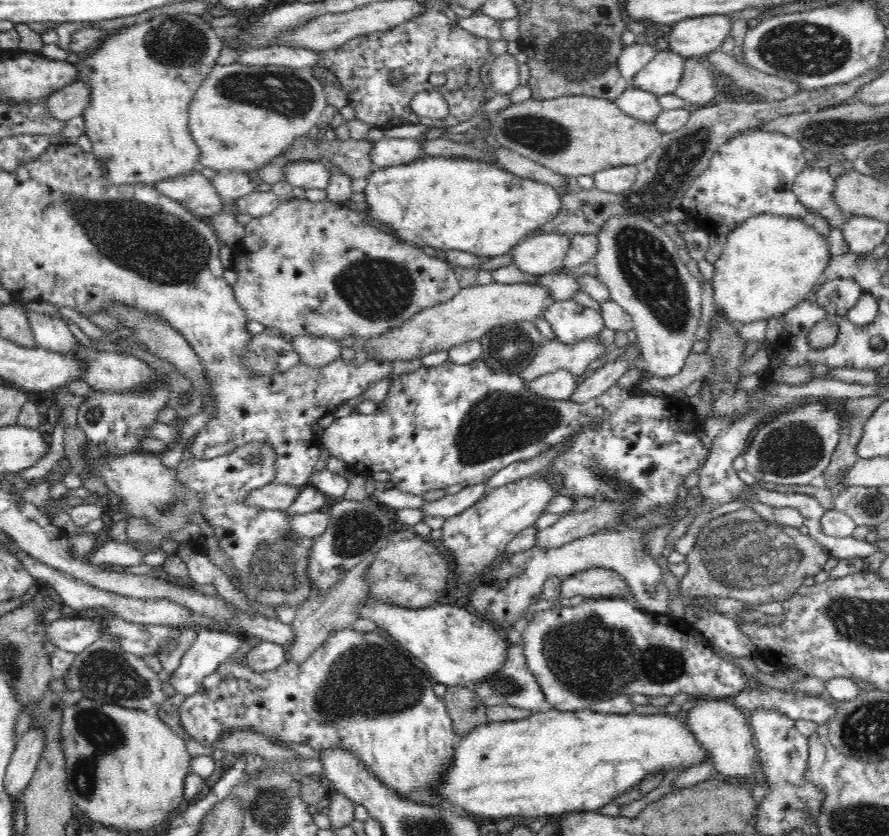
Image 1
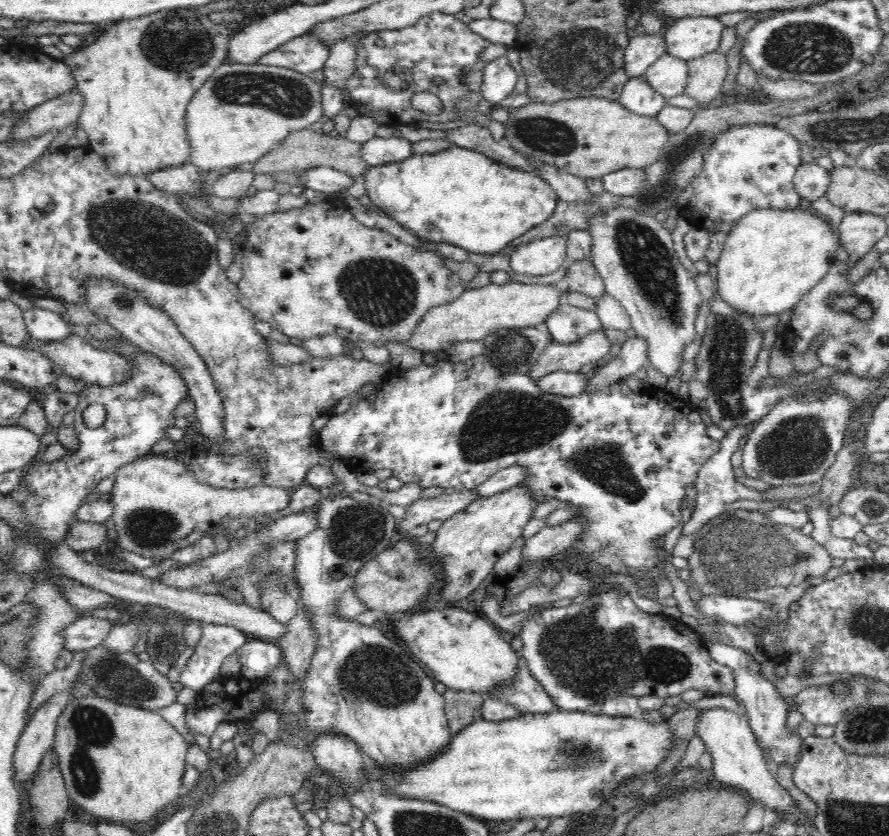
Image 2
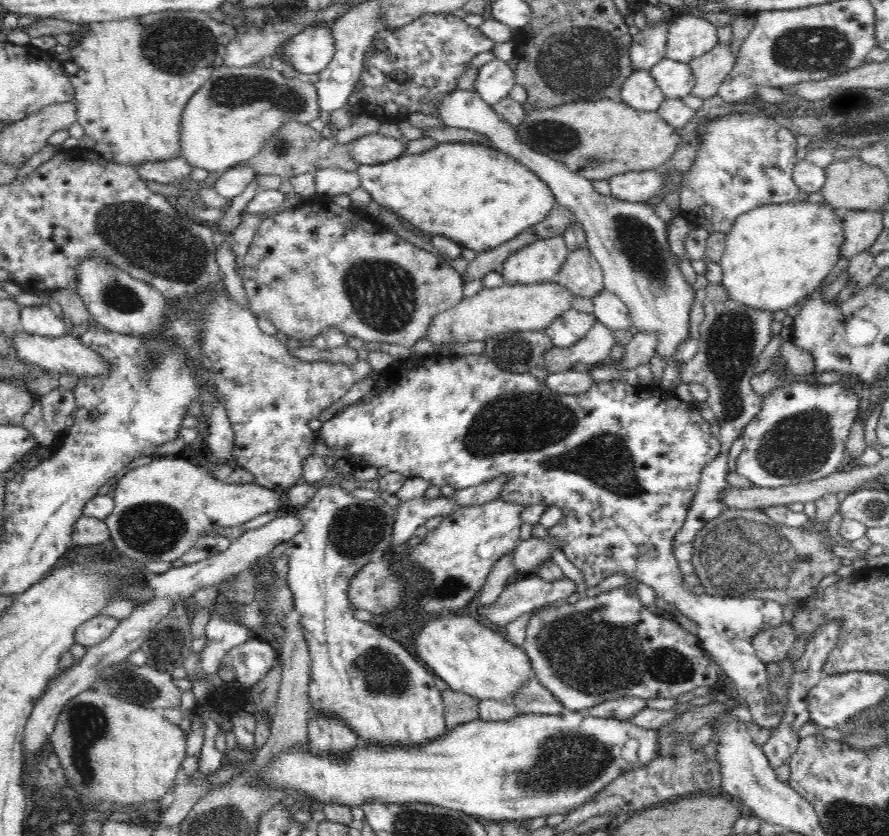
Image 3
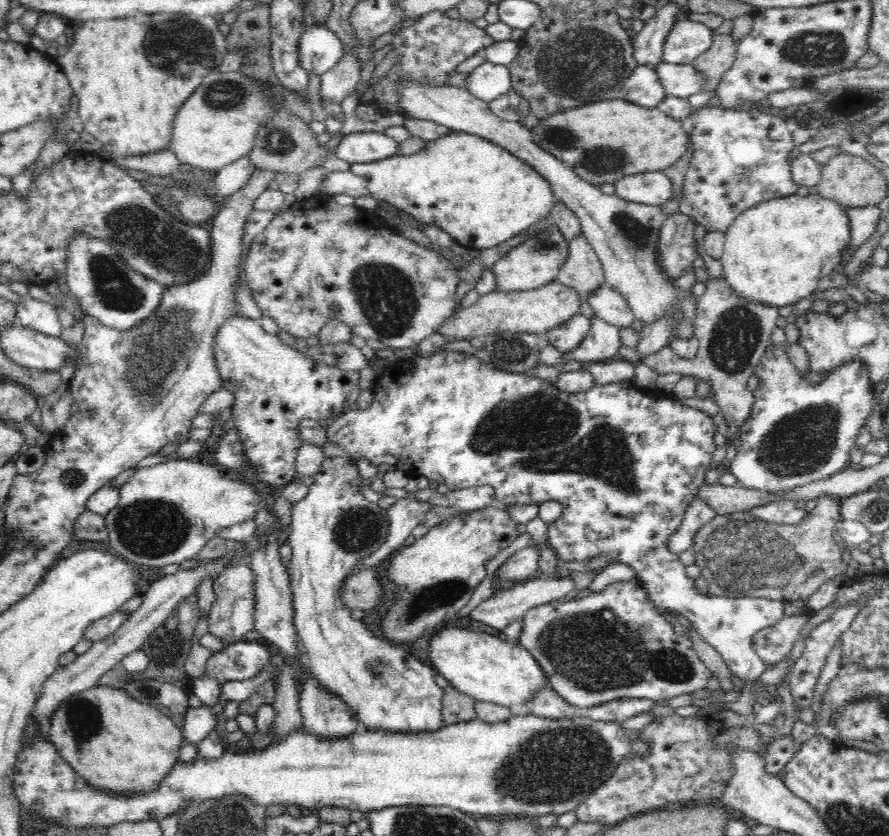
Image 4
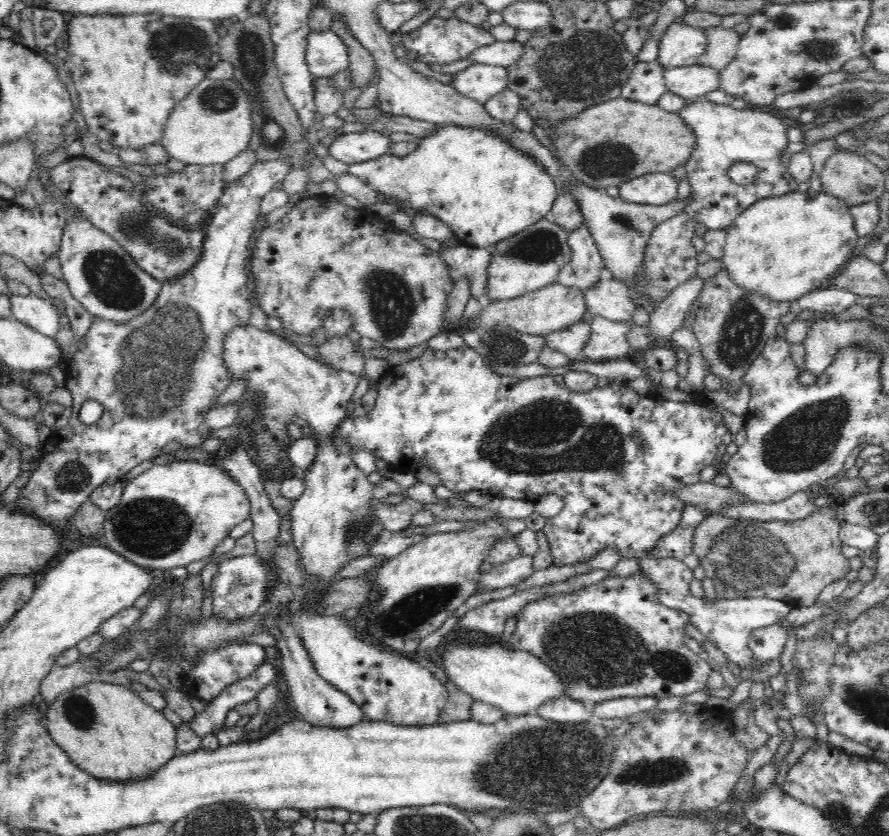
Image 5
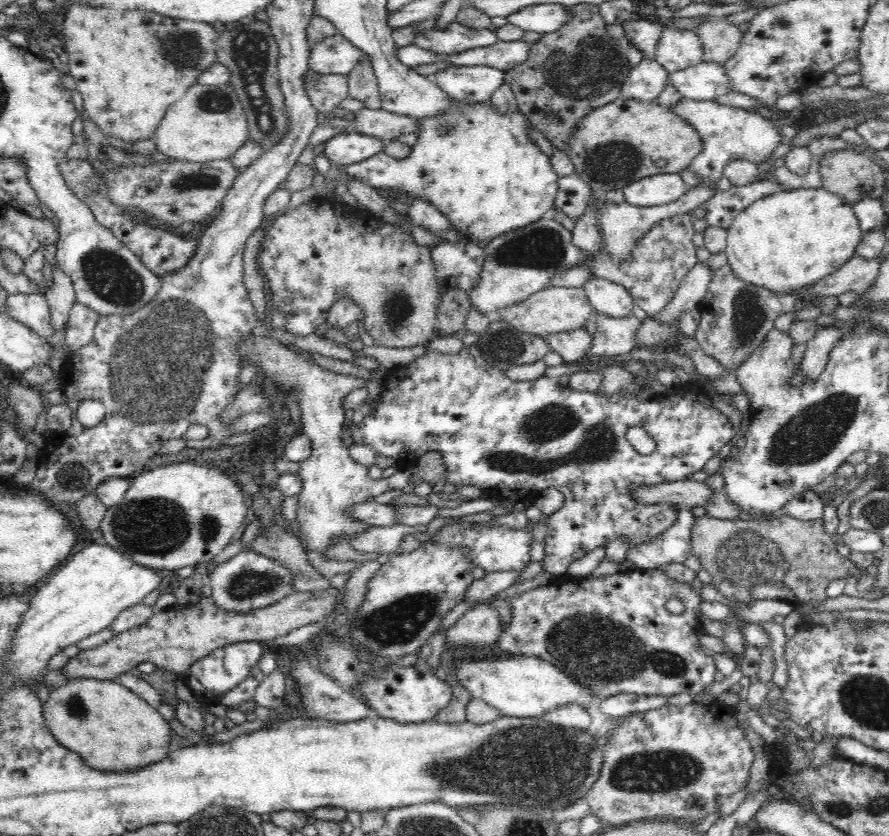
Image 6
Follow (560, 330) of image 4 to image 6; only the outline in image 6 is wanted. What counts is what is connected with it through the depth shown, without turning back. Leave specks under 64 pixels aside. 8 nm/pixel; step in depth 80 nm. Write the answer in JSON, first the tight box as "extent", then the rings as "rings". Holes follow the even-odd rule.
{"extent":[545,328,593,363],"rings":[[[585,328],[545,336],[549,349],[558,352],[566,363],[586,361],[586,354],[593,344],[593,337]]]}

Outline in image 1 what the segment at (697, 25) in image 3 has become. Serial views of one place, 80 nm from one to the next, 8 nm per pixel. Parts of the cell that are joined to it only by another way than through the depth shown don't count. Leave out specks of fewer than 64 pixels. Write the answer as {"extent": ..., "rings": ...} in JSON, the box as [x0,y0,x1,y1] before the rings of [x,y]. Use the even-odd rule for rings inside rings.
{"extent":[663,14,733,60],"rings":[[[728,14],[699,16],[680,20],[672,25],[668,32],[669,38],[663,43],[666,48],[676,54],[679,54],[682,59],[686,60],[691,57],[700,57],[702,54],[710,54],[712,50],[721,48],[724,39],[730,34],[733,20],[730,20]]]}

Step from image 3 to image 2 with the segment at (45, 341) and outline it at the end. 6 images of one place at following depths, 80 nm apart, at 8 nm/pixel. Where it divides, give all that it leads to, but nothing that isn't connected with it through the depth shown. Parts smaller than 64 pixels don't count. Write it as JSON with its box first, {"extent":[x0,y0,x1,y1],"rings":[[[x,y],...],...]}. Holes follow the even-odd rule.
{"extent":[24,333,133,388],"rings":[[[72,333],[66,336],[64,340],[60,340],[60,342],[45,342],[44,340],[36,340],[30,336],[28,338],[28,346],[24,347],[30,350],[37,350],[48,360],[55,362],[62,369],[63,374],[83,380],[84,383],[104,386],[104,388],[109,388],[110,385],[127,379],[133,369],[133,364],[121,354],[96,349],[88,344],[85,338],[73,335]]]}

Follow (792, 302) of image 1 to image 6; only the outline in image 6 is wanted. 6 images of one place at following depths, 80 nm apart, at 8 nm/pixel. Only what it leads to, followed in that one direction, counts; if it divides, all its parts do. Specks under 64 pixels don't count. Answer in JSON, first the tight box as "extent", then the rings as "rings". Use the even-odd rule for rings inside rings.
{"extent":[725,186,862,295],"rings":[[[803,186],[765,196],[748,205],[727,228],[725,253],[727,264],[743,282],[772,290],[775,294],[790,295],[792,291],[804,290],[804,286],[810,286],[841,270],[854,257],[862,237],[860,221],[853,205],[840,193],[832,193],[824,187]]]}

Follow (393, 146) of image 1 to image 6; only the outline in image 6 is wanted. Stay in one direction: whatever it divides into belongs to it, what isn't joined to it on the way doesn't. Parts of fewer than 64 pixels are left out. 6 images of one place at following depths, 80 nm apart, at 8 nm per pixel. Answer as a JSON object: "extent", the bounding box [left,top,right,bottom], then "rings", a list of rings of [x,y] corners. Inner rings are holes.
{"extent":[321,132,385,167],"rings":[[[344,132],[324,142],[321,150],[330,163],[336,162],[336,164],[347,167],[350,164],[377,155],[382,152],[384,145],[385,141],[375,136]]]}

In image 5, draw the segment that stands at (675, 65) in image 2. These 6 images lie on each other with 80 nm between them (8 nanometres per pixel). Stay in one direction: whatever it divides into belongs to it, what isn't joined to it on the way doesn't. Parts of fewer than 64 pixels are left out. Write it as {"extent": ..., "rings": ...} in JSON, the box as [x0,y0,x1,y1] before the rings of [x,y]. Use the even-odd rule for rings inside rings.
{"extent":[664,65,720,101],"rings":[[[700,65],[665,68],[664,80],[668,91],[691,101],[720,89],[720,73]]]}

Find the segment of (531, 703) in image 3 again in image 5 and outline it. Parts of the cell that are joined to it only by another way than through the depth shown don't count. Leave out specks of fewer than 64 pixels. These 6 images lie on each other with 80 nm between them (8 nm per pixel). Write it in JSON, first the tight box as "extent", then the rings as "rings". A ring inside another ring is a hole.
{"extent":[537,696,593,724],"rings":[[[560,696],[560,698],[554,698],[546,704],[542,704],[537,710],[537,715],[544,720],[562,724],[578,724],[578,722],[593,720],[588,704],[568,696]]]}

